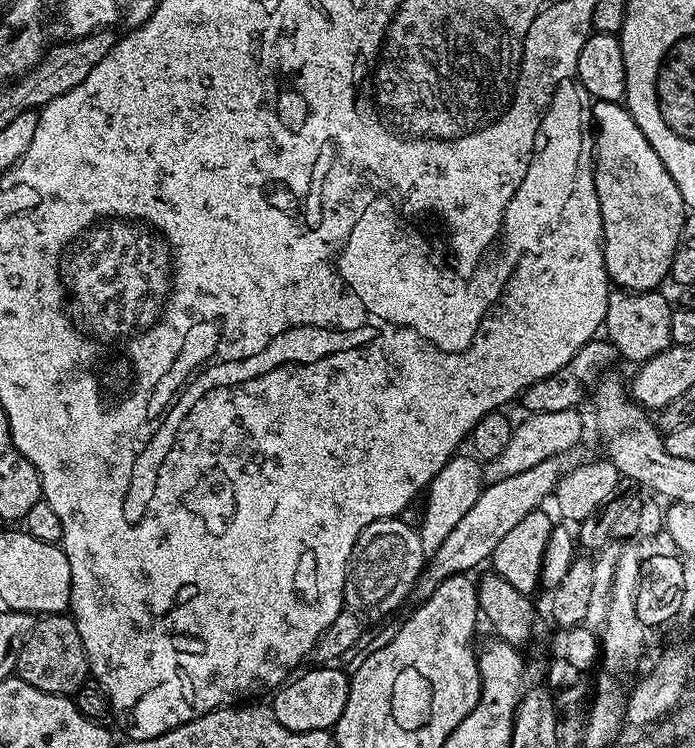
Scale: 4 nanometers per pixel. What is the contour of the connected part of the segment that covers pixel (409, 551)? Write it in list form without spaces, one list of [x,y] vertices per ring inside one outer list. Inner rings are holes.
[[[385,518],[370,522],[358,534],[354,550],[348,559],[348,573],[344,579],[344,603],[357,614],[364,612],[392,612],[404,598],[413,593],[416,579],[426,567],[420,533],[404,518]]]

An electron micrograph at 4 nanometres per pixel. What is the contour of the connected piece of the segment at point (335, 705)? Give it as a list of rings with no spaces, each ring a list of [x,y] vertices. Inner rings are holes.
[[[340,666],[316,667],[320,668],[312,668],[309,672],[301,671],[295,678],[281,684],[271,697],[273,700],[270,701],[270,707],[274,718],[278,718],[278,722],[282,722],[282,726],[286,726],[286,730],[327,732],[335,729],[338,718],[342,718],[342,710],[346,710],[346,702],[350,694],[349,673],[347,671],[344,673],[342,669],[336,668]]]

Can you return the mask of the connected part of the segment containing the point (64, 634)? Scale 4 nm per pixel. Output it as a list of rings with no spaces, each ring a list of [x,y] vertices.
[[[71,615],[42,616],[35,621],[32,633],[26,638],[25,645],[18,654],[15,675],[19,676],[22,682],[26,682],[38,690],[66,697],[71,697],[86,683],[90,676],[88,659],[86,650],[82,646],[82,634],[78,634],[78,626]]]

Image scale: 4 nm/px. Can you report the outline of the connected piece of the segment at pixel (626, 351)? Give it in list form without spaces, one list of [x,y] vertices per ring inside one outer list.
[[[660,290],[651,292],[609,291],[603,331],[624,360],[626,358],[636,360],[635,362],[643,362],[672,347],[670,318],[674,308],[673,305],[668,305],[668,300],[662,293],[663,291]]]

